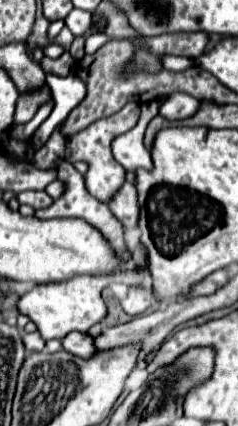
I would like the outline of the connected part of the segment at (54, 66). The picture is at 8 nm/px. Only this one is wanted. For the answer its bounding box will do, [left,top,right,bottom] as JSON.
[43,52,75,76]

